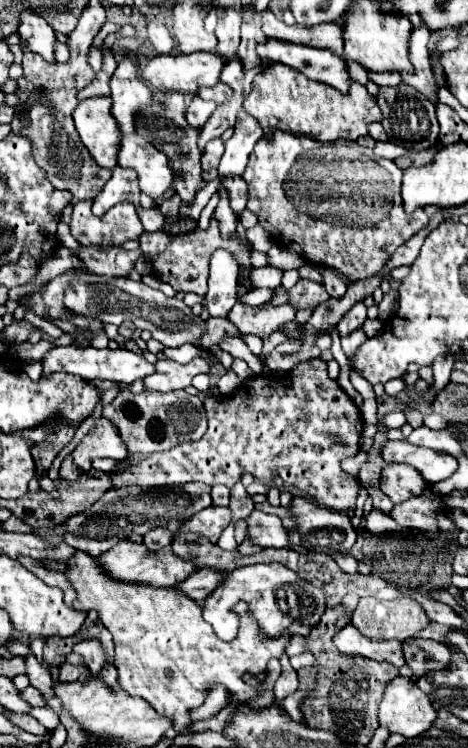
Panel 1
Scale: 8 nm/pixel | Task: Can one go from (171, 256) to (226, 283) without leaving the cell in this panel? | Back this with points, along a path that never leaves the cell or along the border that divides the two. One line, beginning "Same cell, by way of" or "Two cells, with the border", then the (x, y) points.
Two cells, with the border (206, 298), (208, 295), (209, 264), (212, 255), (218, 249), (231, 253), (234, 261), (237, 261), (239, 265), (239, 284)

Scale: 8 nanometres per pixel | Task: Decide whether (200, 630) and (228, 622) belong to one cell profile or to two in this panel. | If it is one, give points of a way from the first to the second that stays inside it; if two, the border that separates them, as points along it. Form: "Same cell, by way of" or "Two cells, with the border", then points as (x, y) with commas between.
Two cells, with the border (203, 609), (203, 618), (213, 627), (215, 634), (221, 640), (231, 641), (235, 639), (239, 631), (239, 617), (232, 611), (237, 605)

